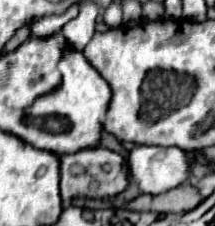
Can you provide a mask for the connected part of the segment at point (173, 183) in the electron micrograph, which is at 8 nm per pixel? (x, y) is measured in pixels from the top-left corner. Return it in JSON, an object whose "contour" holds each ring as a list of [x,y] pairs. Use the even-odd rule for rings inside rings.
{"contour":[[[137,145],[129,153],[129,173],[143,193],[167,193],[191,177],[189,153],[179,147]]]}

